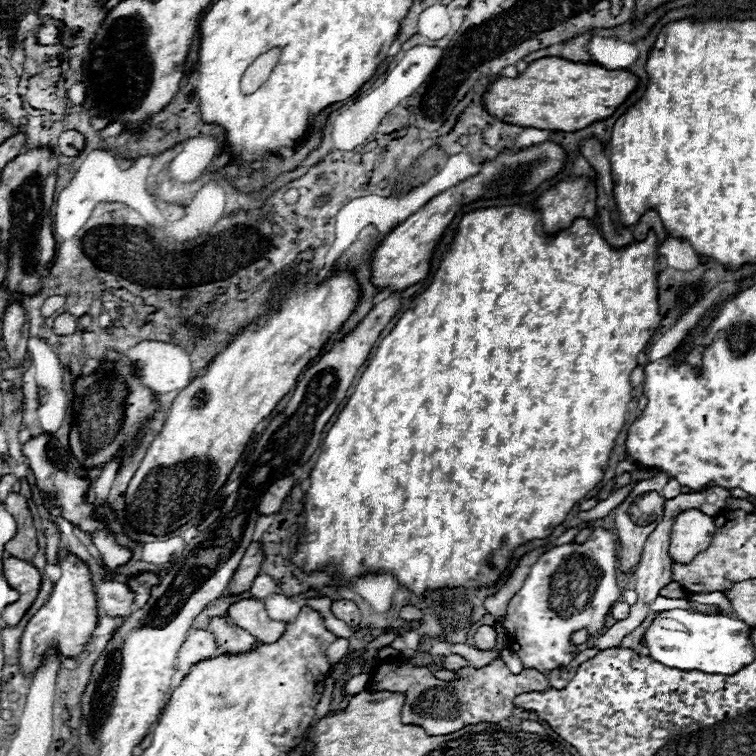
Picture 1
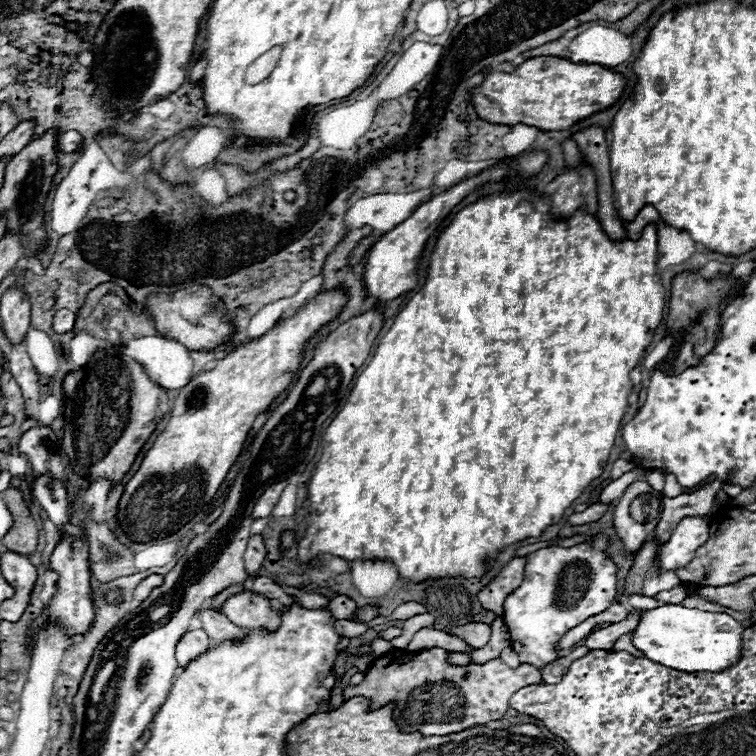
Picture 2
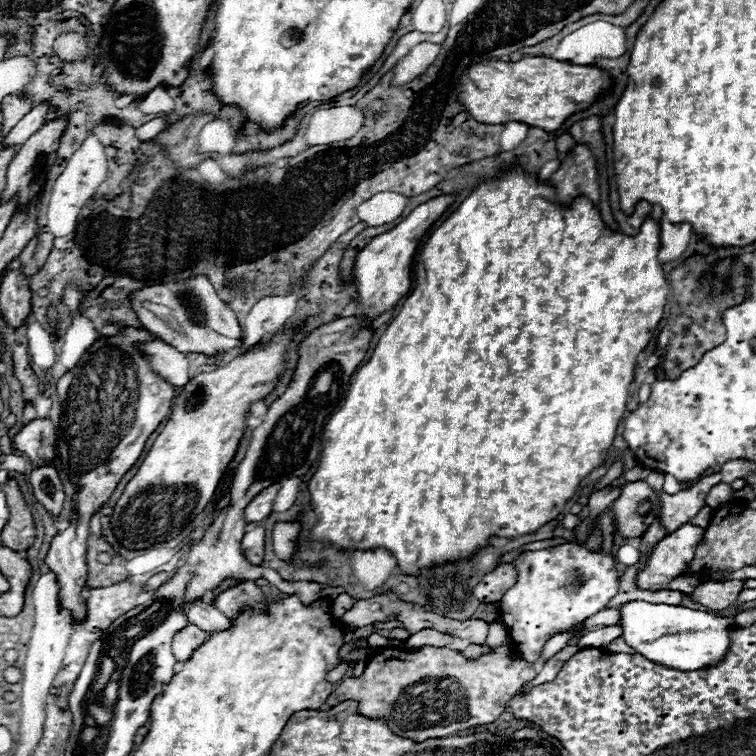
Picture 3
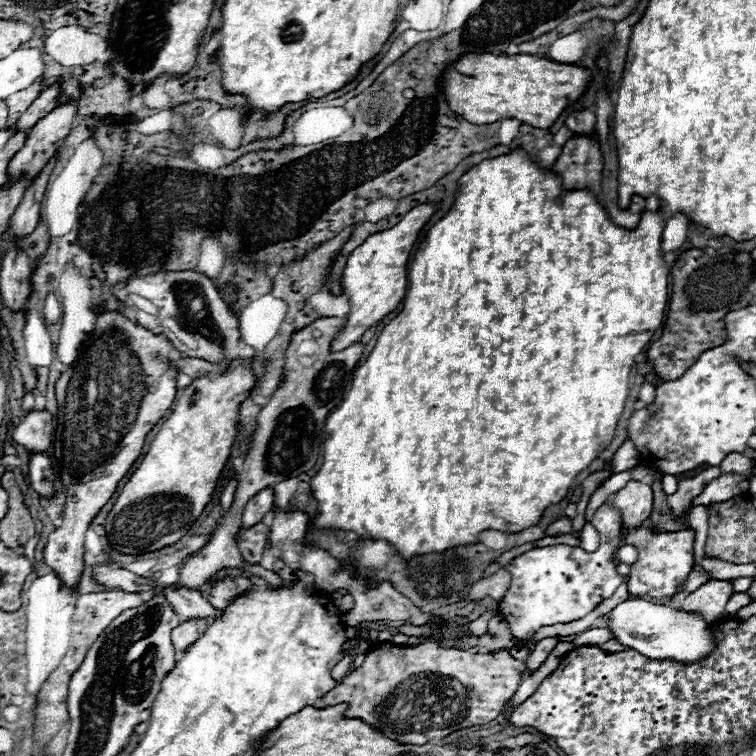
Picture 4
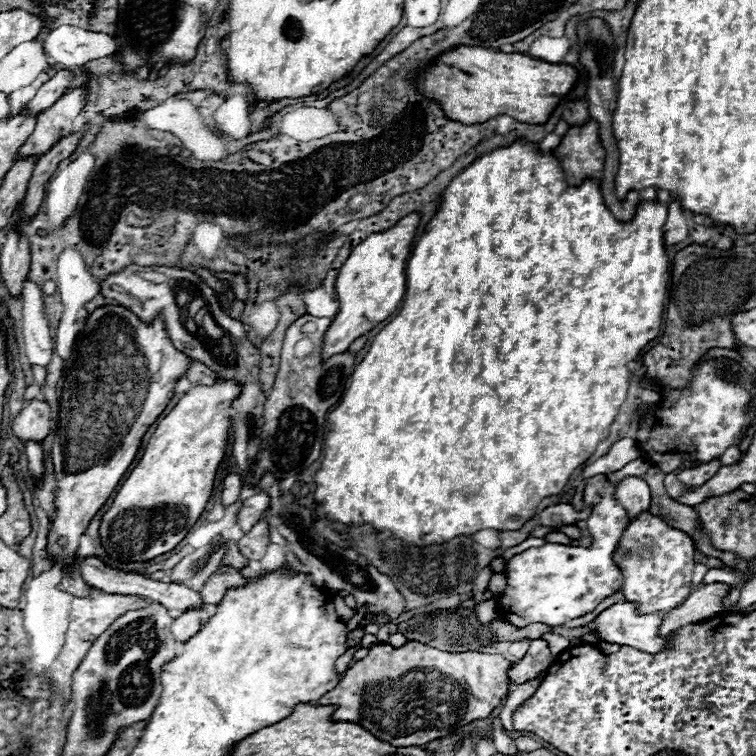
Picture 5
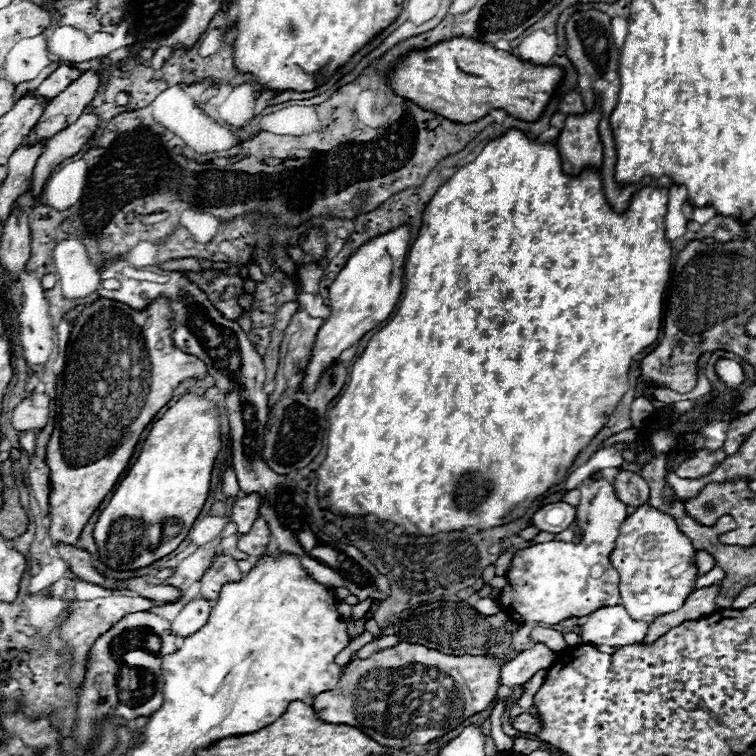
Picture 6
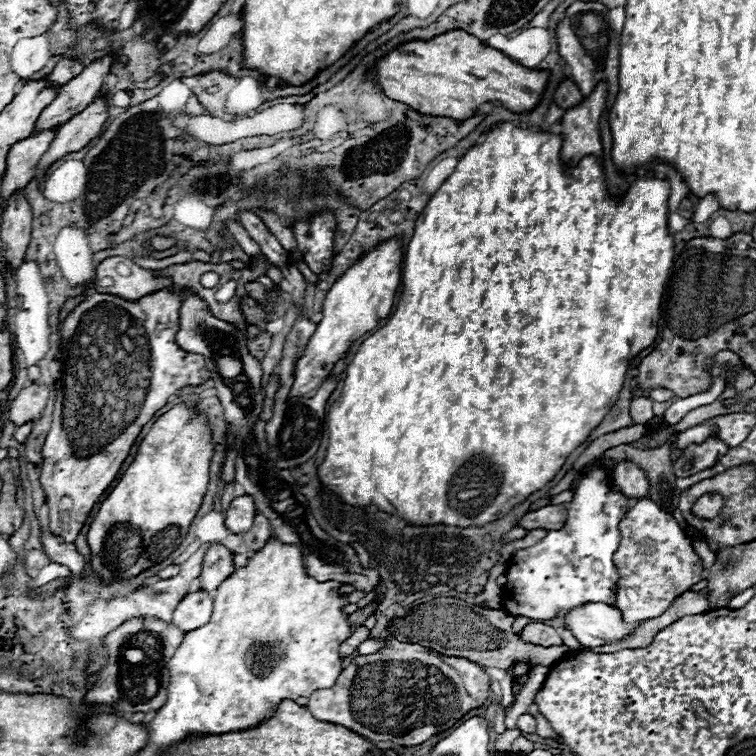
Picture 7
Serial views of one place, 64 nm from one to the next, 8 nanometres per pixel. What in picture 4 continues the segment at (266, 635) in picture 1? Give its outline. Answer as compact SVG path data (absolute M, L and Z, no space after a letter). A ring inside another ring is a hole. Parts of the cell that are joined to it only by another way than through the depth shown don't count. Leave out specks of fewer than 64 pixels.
M216 578L210 584L210 594L208 594L208 602L218 608L224 610L228 606L228 602L238 596L240 592L252 588L252 582L248 578Z

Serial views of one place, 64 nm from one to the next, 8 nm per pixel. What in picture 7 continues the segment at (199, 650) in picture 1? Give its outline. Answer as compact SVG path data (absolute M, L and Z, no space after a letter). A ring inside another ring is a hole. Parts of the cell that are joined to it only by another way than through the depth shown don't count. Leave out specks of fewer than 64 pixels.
M202 588L196 590L196 592L190 592L178 602L172 622L178 628L182 628L184 632L188 632L192 628L198 628L198 626L202 626L210 620L212 602L214 602L212 594L202 590Z

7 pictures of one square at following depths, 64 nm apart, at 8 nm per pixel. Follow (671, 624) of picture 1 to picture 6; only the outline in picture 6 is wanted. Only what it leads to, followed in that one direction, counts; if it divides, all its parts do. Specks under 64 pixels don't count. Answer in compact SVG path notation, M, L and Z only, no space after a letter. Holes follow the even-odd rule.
M600 606L580 624L580 638L590 646L638 644L646 634L648 622L636 622L624 606Z

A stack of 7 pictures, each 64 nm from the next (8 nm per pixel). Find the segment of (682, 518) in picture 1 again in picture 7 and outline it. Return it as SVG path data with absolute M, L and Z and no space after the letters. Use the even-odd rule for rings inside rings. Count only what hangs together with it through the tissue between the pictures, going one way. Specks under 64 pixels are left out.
M640 498L620 520L618 528L622 540L612 558L620 576L614 608L622 612L624 622L636 624L660 616L678 594L688 592L690 586L702 580L702 560L694 552L688 536L672 514L660 510L650 498Z

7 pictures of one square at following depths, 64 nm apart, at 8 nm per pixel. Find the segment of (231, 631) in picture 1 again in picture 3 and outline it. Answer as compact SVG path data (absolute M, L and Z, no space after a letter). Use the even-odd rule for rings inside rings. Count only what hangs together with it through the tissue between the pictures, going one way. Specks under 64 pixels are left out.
M194 600L194 602L188 602L182 606L184 608L184 616L204 628L206 632L214 632L214 630L224 630L230 626L230 620L212 604L206 604L202 600Z

